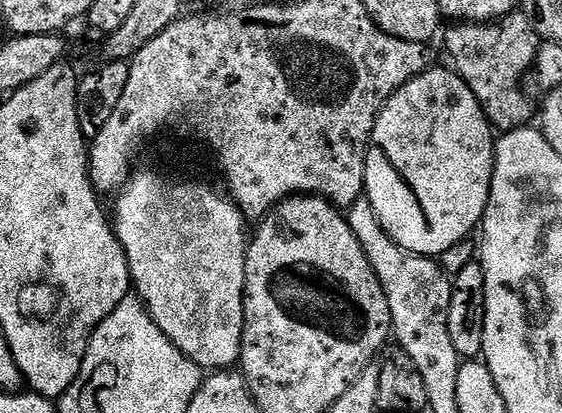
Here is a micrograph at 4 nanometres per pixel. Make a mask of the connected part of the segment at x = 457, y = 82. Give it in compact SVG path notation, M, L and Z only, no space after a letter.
M428 68L423 73L418 74L413 80L409 80L401 89L383 105L383 111L379 114L379 119L375 122L375 127L371 133L371 144L367 148L367 167L365 168L365 196L373 204L373 212L377 220L383 225L383 231L392 238L397 245L406 250L409 254L422 254L424 256L438 256L444 254L453 244L468 241L472 237L471 233L476 233L477 227L482 223L483 213L489 204L489 192L491 191L491 181L493 180L493 164L495 163L495 143L496 135L493 127L487 121L485 112L473 96L473 92L461 80L461 76L455 73L454 69L434 70Z

